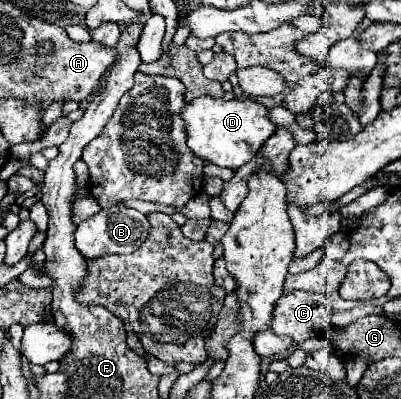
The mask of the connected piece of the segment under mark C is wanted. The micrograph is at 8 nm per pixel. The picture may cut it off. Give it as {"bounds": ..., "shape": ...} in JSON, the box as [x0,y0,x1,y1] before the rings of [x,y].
{"bounds":[271,291,333,343],"shape":[[[293,291],[283,293],[273,311],[271,331],[277,335],[287,335],[295,343],[309,337],[323,335],[331,327],[333,307],[331,301],[321,293]]]}

